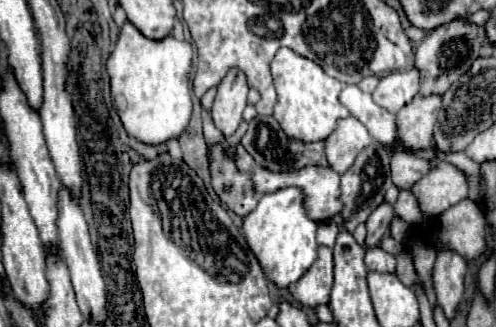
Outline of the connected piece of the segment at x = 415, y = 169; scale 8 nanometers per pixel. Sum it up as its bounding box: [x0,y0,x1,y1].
[391,152,437,190]

